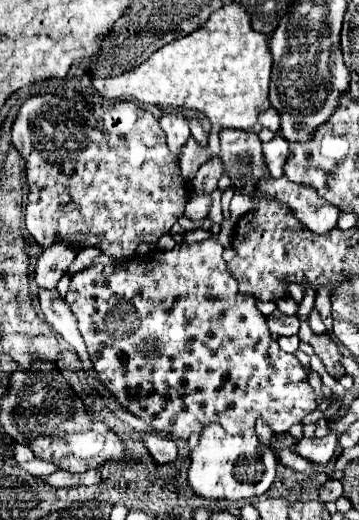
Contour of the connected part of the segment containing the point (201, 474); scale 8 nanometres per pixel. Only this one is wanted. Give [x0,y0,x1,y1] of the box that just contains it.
[188,424,276,500]

